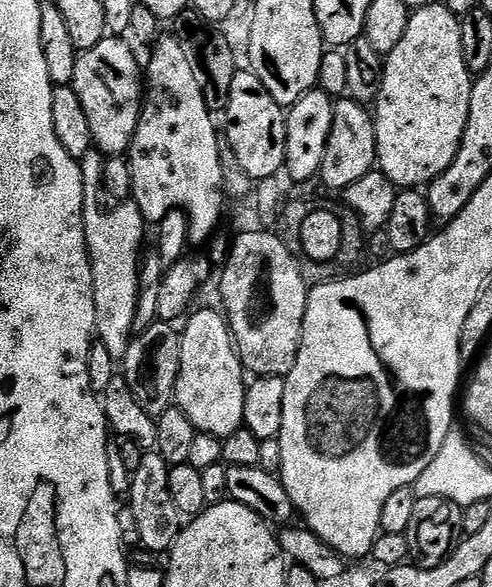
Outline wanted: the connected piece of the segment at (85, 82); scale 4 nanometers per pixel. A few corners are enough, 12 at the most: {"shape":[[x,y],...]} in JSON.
{"shape":[[121,36],[76,56],[71,85],[106,156],[126,153],[143,66]]}

